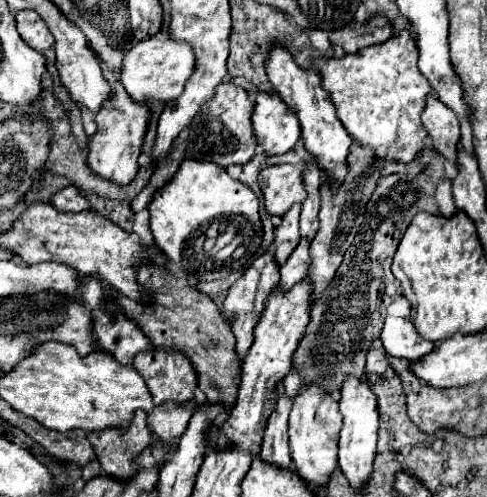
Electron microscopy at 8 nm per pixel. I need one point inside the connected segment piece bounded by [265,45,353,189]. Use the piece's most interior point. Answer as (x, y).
(325, 137)

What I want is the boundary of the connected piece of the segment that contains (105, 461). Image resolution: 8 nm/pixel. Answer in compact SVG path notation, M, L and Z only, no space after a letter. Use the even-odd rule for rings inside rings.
M143 411L135 413L135 419L127 433L121 433L117 429L105 429L87 433L87 437L95 447L97 459L105 473L119 481L127 481L139 471L135 457L141 455L141 451L153 443L147 431Z

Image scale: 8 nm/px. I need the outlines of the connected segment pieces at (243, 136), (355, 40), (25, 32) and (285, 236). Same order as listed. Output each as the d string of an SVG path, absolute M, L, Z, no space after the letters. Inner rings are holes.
M221 83L221 87L217 87L215 91L215 97L209 99L209 107L205 107L205 111L199 111L199 115L193 117L193 123L185 127L185 131L181 131L181 135L175 139L173 151L163 161L167 161L173 169L177 169L183 159L211 161L219 167L247 163L255 155L257 147L251 115L253 103L249 101L247 91L235 83Z
M355 23L353 27L345 27L329 33L331 45L341 45L347 53L359 51L367 47L367 23Z
M23 9L15 17L17 17L17 31L29 47L33 47L35 51L47 51L53 45L53 35L49 27L35 11Z
M295 203L289 213L283 215L281 225L275 229L275 259L279 265L283 265L289 255L293 253L293 249L297 247L301 235L299 235L299 211L301 211L301 203Z

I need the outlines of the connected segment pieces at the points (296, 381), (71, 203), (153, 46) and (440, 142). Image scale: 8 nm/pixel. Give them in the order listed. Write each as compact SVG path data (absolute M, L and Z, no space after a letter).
M291 369L291 373L283 379L283 383L285 383L287 395L293 399L293 397L295 397L295 393L299 391L299 387L301 387L303 379L301 379L301 375L299 375L299 371L297 371L297 369Z
M73 185L65 187L53 197L53 207L57 207L59 211L69 211L69 213L81 213L81 211L91 209L87 197Z
M159 33L147 41L133 45L125 53L121 83L135 101L151 101L151 99L173 101L181 95L181 91L183 91L185 83L189 81L189 75L193 75L193 71L195 71L193 47L189 47L189 43L171 39L167 33Z
M429 97L427 107L421 115L423 125L429 131L429 137L433 141L433 147L451 163L457 163L457 145L461 141L459 121L457 115L443 105L439 99Z

